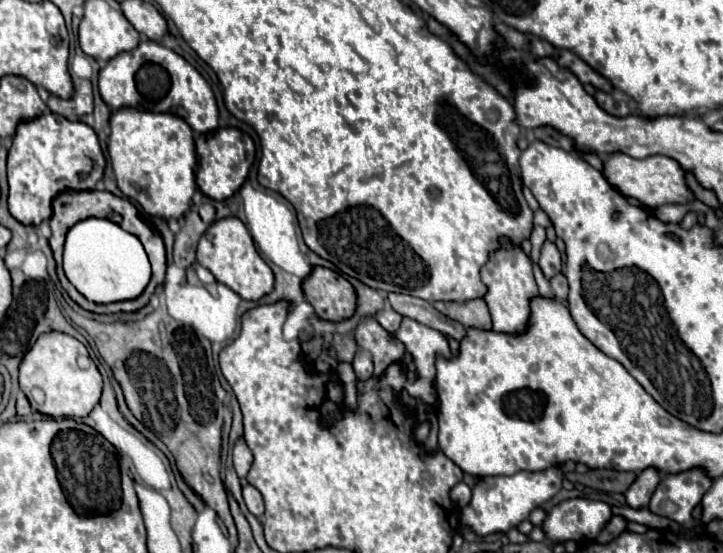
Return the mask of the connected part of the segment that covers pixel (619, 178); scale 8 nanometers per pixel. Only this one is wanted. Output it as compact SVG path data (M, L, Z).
M620 153L608 155L608 159L604 161L604 177L608 179L610 185L618 187L620 193L636 197L650 209L656 209L666 203L686 205L686 203L694 201L694 193L686 185L684 169L680 167L680 163L676 159L666 157L666 155L652 155L646 159L632 159L632 157L620 155Z

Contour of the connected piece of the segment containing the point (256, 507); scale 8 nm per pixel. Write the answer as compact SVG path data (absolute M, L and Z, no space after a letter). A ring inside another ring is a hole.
M246 485L246 487L244 487L244 503L246 503L248 511L250 511L252 515L256 515L258 519L264 515L264 499L262 499L260 491L254 489L252 485Z

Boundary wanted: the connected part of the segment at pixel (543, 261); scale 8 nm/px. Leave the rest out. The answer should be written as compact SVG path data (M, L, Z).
M550 241L544 243L538 265L540 265L540 269L542 269L542 273L544 273L546 279L552 279L556 273L560 273L562 259L560 259L560 253L558 253L558 249L556 249L554 243L550 243Z

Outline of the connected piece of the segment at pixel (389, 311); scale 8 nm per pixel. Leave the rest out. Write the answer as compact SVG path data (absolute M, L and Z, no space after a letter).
M384 307L376 313L376 321L388 331L388 333L394 333L396 327L400 327L400 321L402 321L402 315L396 313L392 307Z

